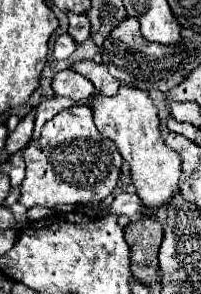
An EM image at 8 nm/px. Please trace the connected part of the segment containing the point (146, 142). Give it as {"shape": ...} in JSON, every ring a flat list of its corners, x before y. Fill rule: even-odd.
{"shape":[[121,86,119,94,113,98,99,94,93,104,93,114,99,132,115,142,119,154,129,164,131,184,135,186,135,194,139,196,145,210,153,212,167,206,179,192,177,182,181,176,181,158,171,148,167,148,161,138,157,108,153,106,149,92]]}

